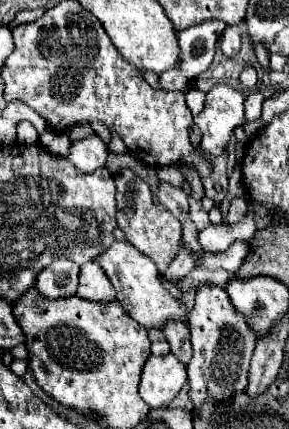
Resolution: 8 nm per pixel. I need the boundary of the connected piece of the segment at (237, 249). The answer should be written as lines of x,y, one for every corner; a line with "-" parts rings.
235,241
227,251
223,253
205,253
203,255
203,267
205,269
227,269
231,275
239,271
243,261
249,255
249,241

